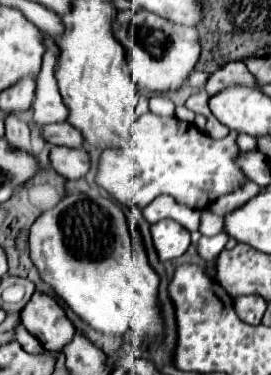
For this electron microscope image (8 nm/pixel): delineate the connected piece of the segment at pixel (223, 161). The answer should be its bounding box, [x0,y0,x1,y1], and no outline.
[95,112,251,210]

